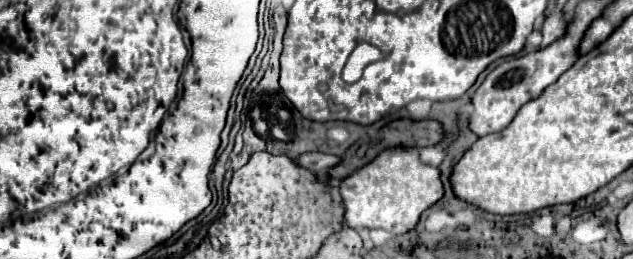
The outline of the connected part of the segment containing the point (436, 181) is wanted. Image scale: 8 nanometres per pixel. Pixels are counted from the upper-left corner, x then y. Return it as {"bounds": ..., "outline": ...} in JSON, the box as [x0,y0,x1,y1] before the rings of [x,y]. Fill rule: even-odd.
{"bounds":[338,148,444,234],"outline":[[[386,148],[372,162],[354,170],[338,186],[344,222],[350,228],[382,228],[390,234],[404,234],[418,224],[420,214],[444,194],[440,170],[422,164],[416,148]]]}

